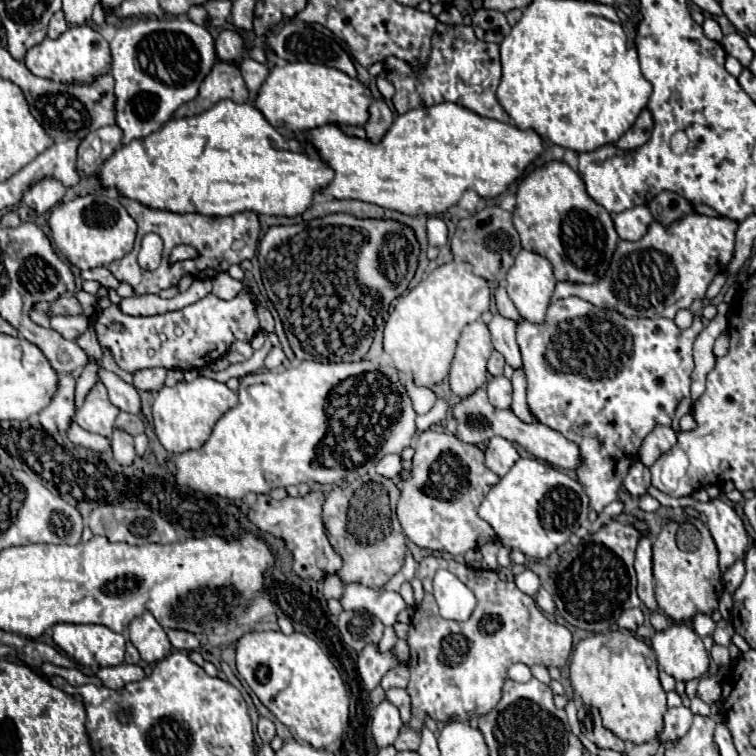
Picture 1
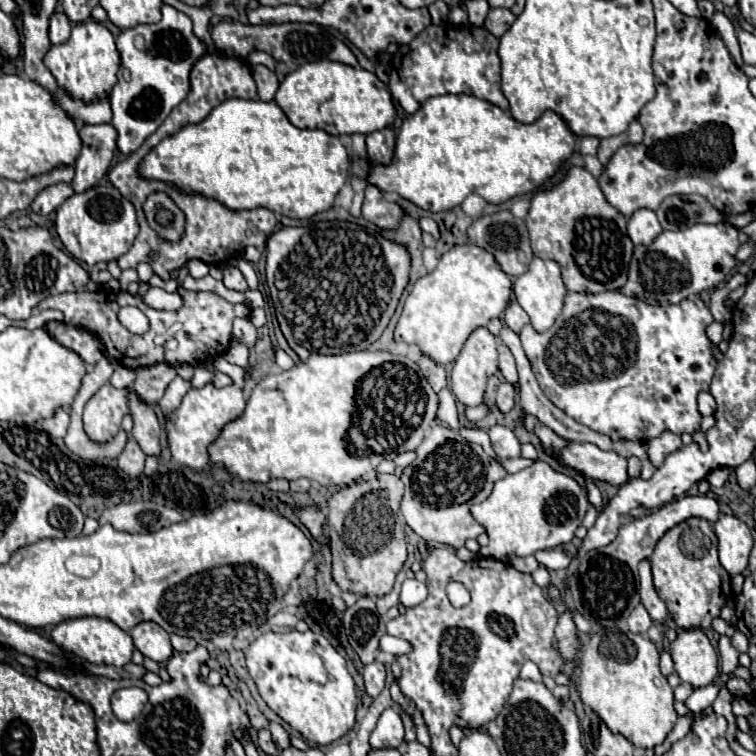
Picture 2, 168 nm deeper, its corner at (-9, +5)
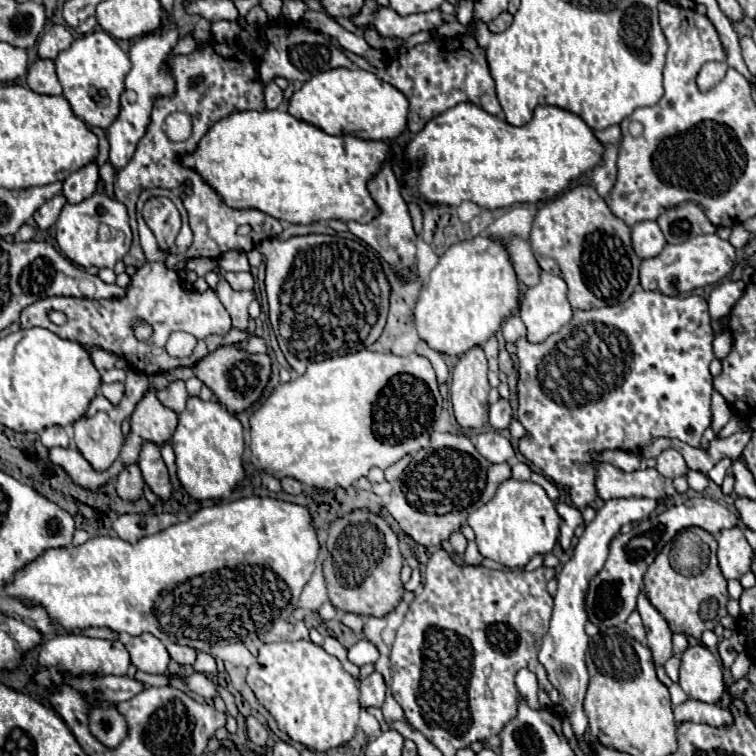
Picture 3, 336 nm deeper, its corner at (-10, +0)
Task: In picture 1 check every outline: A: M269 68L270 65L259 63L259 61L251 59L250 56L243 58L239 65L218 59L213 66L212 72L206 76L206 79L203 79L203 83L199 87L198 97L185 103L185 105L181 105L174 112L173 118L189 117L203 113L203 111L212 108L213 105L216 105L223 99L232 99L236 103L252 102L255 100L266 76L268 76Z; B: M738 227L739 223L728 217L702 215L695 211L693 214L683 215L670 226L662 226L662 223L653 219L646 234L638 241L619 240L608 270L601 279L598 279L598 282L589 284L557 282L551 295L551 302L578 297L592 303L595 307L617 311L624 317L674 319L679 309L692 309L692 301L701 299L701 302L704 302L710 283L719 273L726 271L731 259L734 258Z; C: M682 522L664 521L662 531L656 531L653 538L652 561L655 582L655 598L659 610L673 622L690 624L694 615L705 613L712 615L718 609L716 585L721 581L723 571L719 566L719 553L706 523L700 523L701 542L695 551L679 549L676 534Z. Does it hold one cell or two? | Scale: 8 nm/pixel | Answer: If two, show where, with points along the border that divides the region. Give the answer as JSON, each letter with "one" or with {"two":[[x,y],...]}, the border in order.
{"A":{"two":[[239,65],[241,77],[249,90],[250,101]]},"B":"one","C":"one"}

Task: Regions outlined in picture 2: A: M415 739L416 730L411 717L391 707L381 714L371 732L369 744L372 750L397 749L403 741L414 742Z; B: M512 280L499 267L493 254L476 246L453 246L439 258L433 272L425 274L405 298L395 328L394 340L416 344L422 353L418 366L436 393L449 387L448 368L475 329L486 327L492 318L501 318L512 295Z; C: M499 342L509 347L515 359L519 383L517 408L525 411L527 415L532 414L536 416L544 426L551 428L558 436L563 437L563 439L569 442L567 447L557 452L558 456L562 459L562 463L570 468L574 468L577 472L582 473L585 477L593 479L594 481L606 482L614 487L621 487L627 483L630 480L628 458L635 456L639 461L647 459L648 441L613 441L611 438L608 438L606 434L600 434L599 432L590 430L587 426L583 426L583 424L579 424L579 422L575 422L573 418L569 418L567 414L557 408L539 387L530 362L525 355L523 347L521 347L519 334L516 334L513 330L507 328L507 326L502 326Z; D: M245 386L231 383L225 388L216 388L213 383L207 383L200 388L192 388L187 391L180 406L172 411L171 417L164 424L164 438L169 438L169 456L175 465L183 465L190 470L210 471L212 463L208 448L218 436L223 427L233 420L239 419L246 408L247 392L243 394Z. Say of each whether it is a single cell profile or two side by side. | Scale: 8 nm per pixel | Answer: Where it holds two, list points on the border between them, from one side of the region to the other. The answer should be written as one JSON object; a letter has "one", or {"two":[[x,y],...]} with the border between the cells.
{"A":{"two":[[399,711],[403,725],[404,740]]},"B":{"two":[[422,355],[426,354],[439,364],[447,366]]},"C":{"two":[[569,442],[571,440],[594,443],[600,449],[615,451],[627,459]]},"D":"one"}

